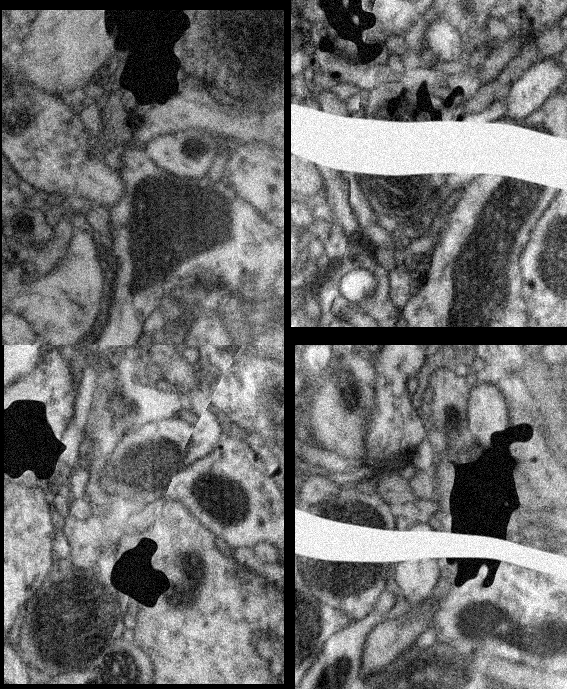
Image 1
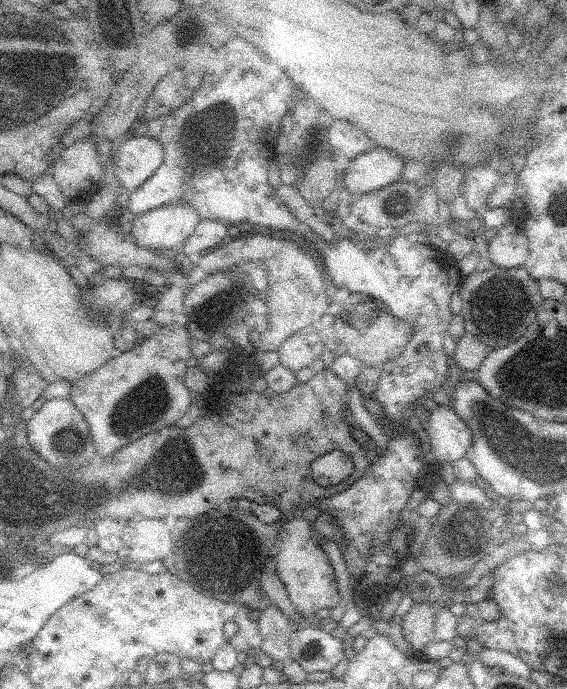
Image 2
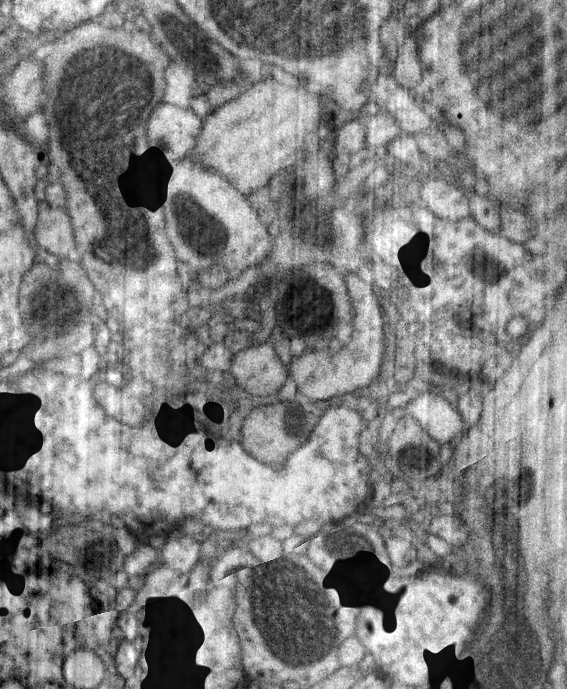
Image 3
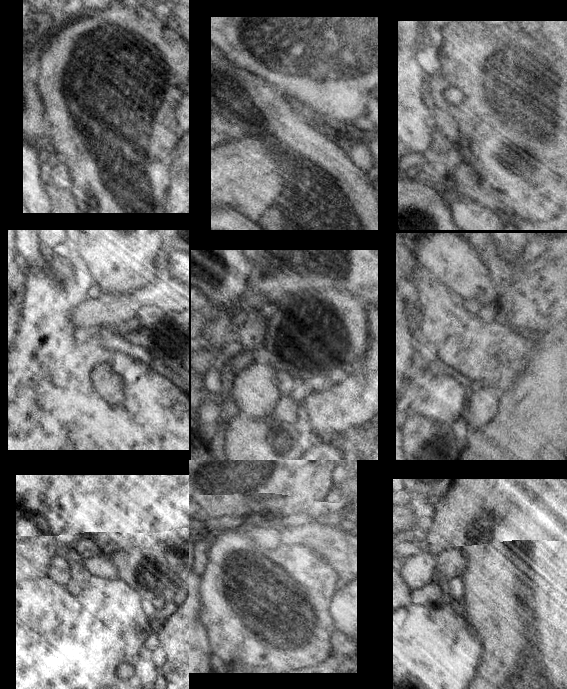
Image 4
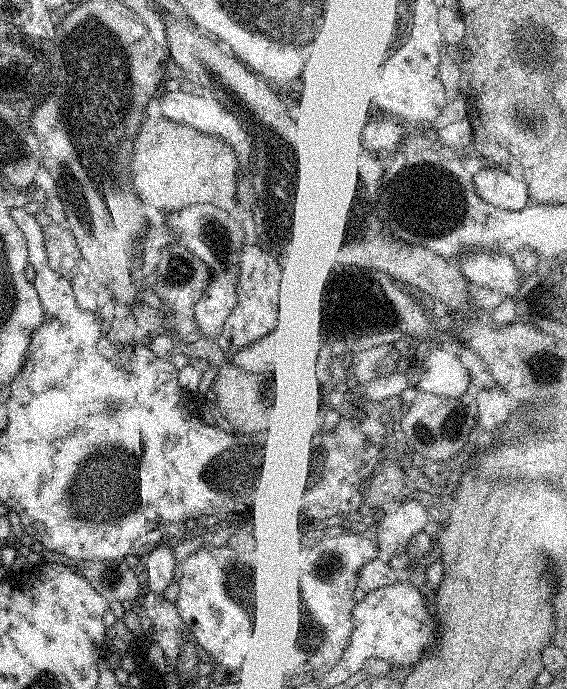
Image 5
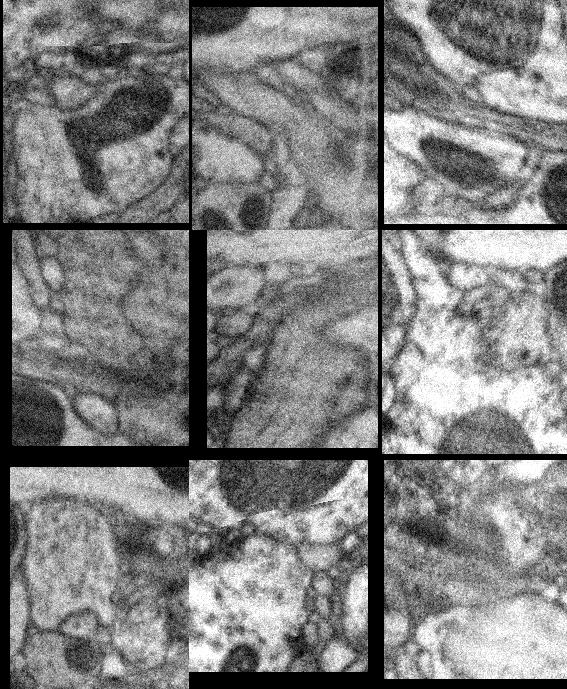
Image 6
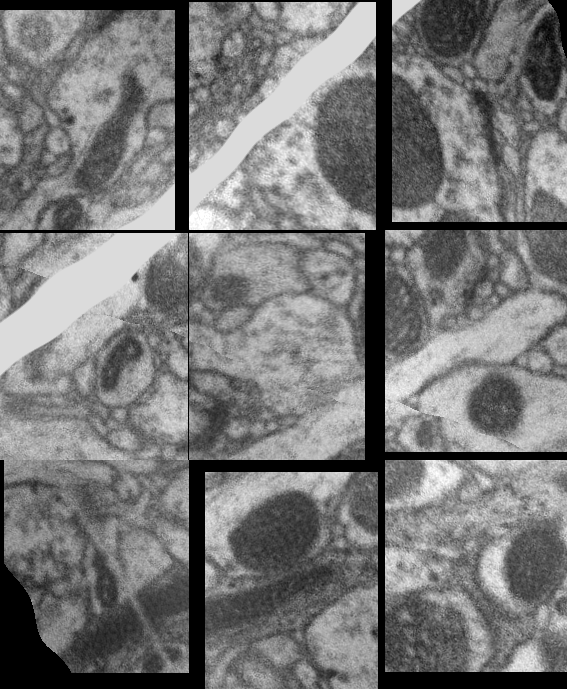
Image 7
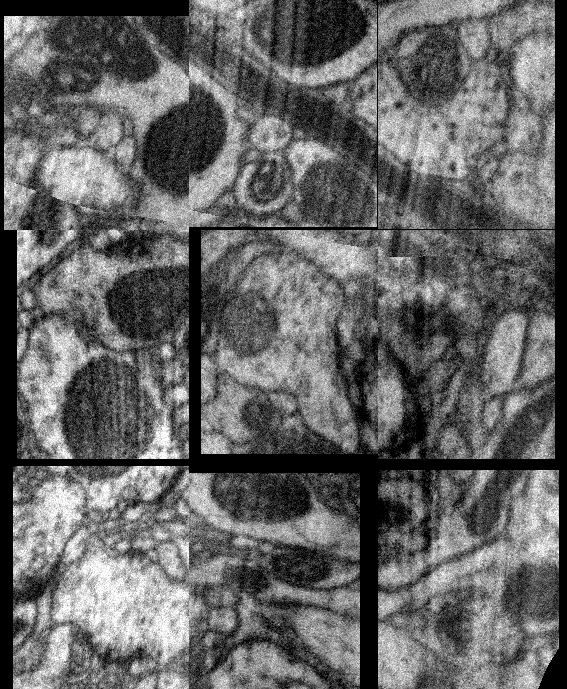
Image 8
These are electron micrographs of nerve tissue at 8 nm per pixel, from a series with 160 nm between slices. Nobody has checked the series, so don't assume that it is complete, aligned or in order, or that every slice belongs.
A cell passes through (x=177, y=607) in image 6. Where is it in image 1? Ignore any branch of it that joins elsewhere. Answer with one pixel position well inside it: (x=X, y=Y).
(x=487, y=413)

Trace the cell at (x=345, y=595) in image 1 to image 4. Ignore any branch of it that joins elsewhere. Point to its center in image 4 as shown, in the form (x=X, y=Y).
(x=345, y=552)

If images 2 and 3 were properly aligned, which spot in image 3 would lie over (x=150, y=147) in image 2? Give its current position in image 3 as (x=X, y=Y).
(x=457, y=203)

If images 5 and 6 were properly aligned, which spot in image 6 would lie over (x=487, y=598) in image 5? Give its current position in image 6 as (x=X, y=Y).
(x=318, y=360)

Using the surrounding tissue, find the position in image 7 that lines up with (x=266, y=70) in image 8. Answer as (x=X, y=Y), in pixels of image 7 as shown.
(x=523, y=504)

